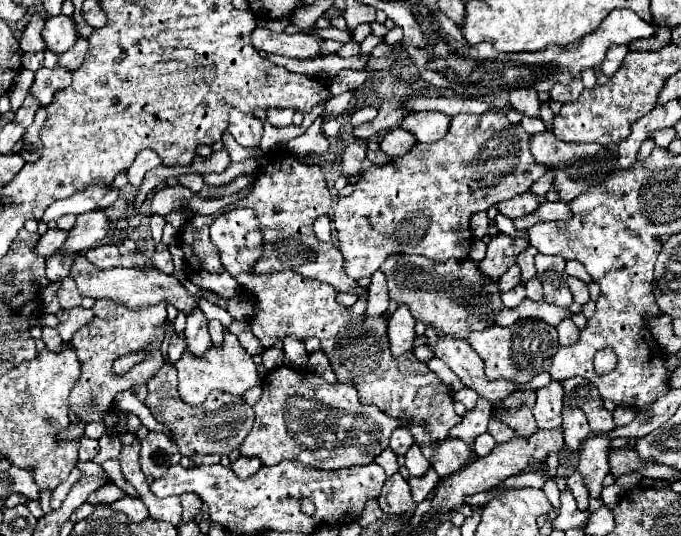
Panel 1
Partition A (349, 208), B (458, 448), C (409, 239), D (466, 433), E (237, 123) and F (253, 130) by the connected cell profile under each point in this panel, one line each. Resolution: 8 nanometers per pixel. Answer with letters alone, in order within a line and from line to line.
A C
B
D
E F

